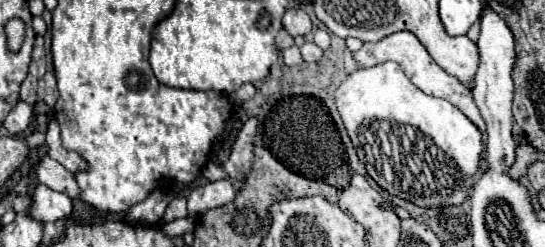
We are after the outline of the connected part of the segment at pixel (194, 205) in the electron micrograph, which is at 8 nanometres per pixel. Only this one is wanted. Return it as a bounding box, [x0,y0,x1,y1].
[188,179,238,219]

